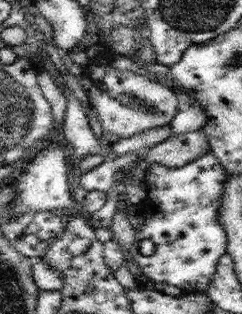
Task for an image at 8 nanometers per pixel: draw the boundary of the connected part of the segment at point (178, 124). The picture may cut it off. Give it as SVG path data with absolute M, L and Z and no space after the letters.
M169 87L178 99L178 114L170 123L171 136L187 134L202 129L206 122L204 109L193 98L183 95L178 89Z

